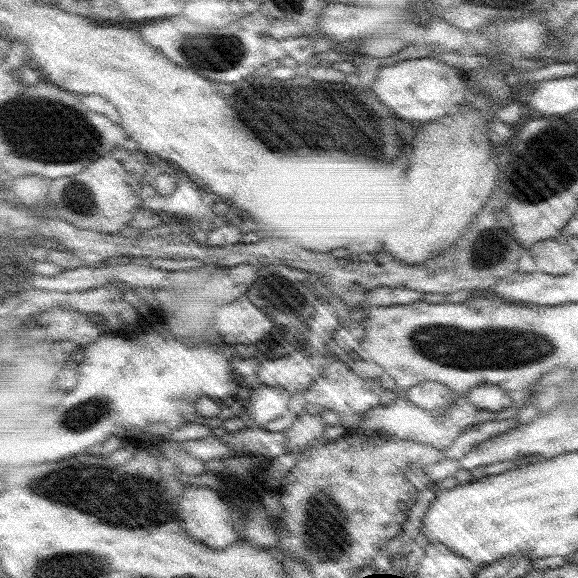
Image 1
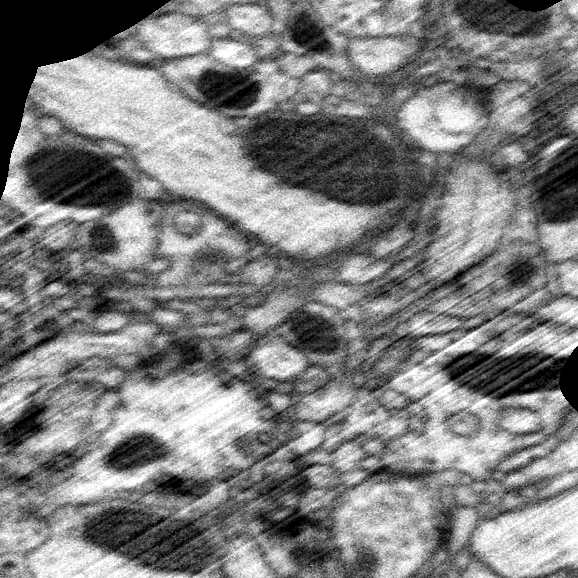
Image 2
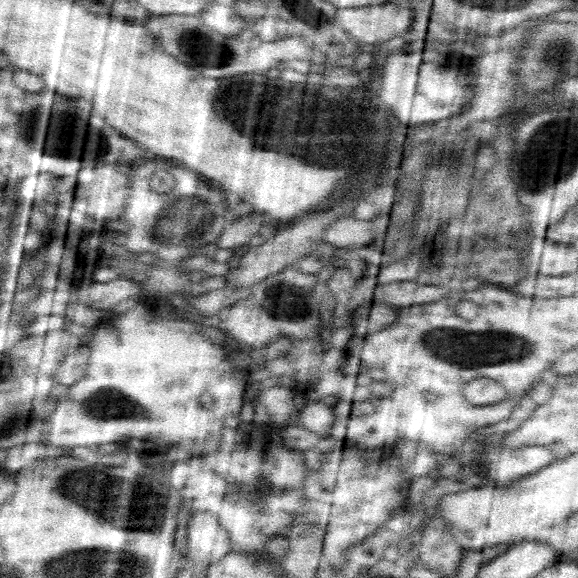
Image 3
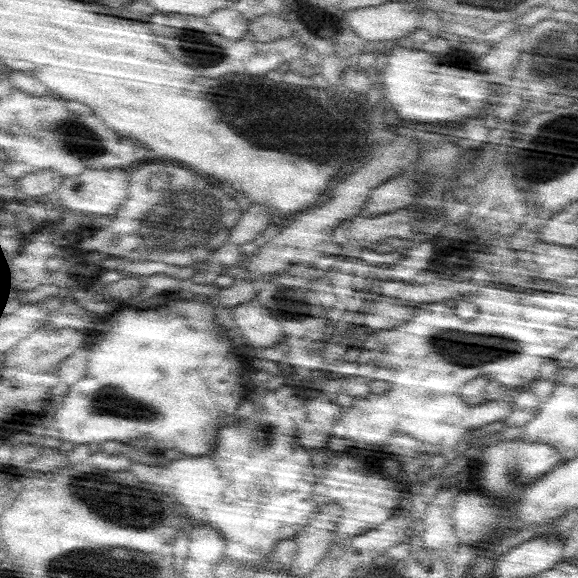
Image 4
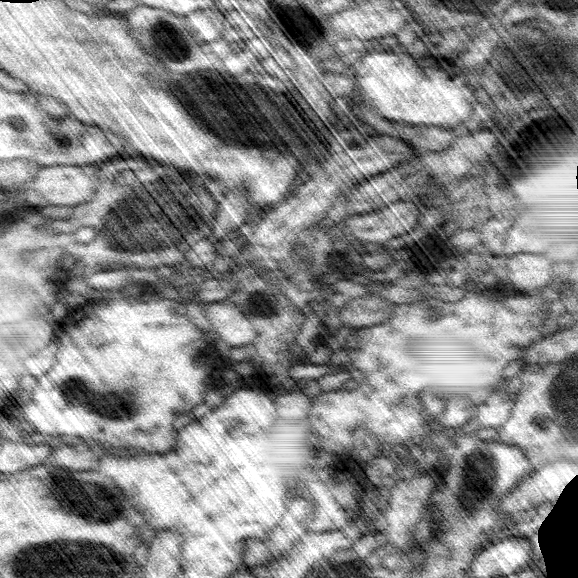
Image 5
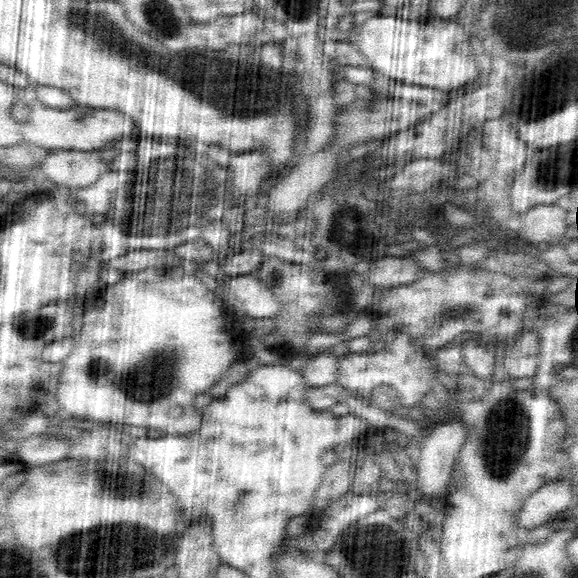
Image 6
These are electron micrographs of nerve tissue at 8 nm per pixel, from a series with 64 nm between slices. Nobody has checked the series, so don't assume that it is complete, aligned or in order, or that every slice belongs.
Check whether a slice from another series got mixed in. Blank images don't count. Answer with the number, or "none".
none

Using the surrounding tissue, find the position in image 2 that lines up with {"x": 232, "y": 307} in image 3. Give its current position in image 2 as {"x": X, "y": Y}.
{"x": 262, "y": 344}

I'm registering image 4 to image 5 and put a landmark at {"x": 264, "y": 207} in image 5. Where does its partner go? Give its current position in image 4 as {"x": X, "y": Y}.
{"x": 293, "y": 208}

